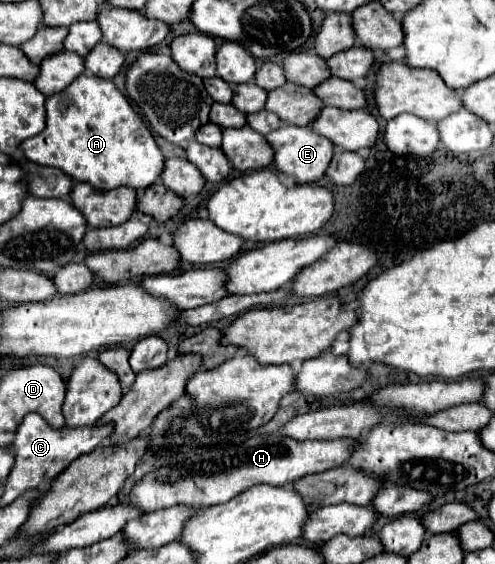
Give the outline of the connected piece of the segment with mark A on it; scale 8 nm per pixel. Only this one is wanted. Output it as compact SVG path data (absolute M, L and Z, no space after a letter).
M90 73L78 75L64 91L54 93L46 99L46 129L26 141L20 143L24 157L36 165L54 167L64 171L72 181L84 181L100 191L116 189L116 187L132 187L146 189L152 185L164 167L164 157L154 143L150 131L140 121L128 99L116 89L112 81L92 77Z

